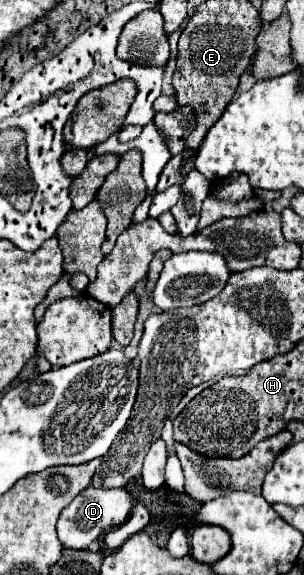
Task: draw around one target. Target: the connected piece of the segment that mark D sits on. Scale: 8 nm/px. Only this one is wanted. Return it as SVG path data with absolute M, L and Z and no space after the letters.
M86 487L60 513L58 539L68 549L88 549L88 545L92 541L96 541L102 533L106 533L108 529L126 521L126 517L130 515L130 509L132 509L132 497L124 489L104 491L104 489L96 489L96 487Z

